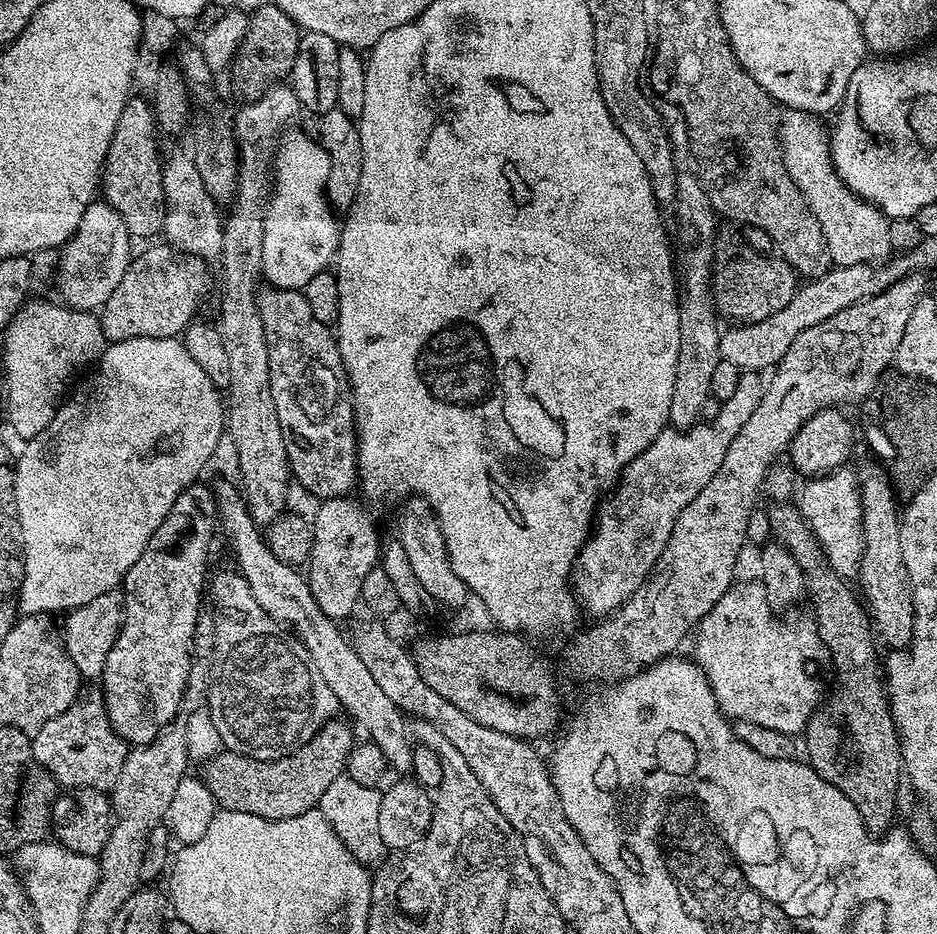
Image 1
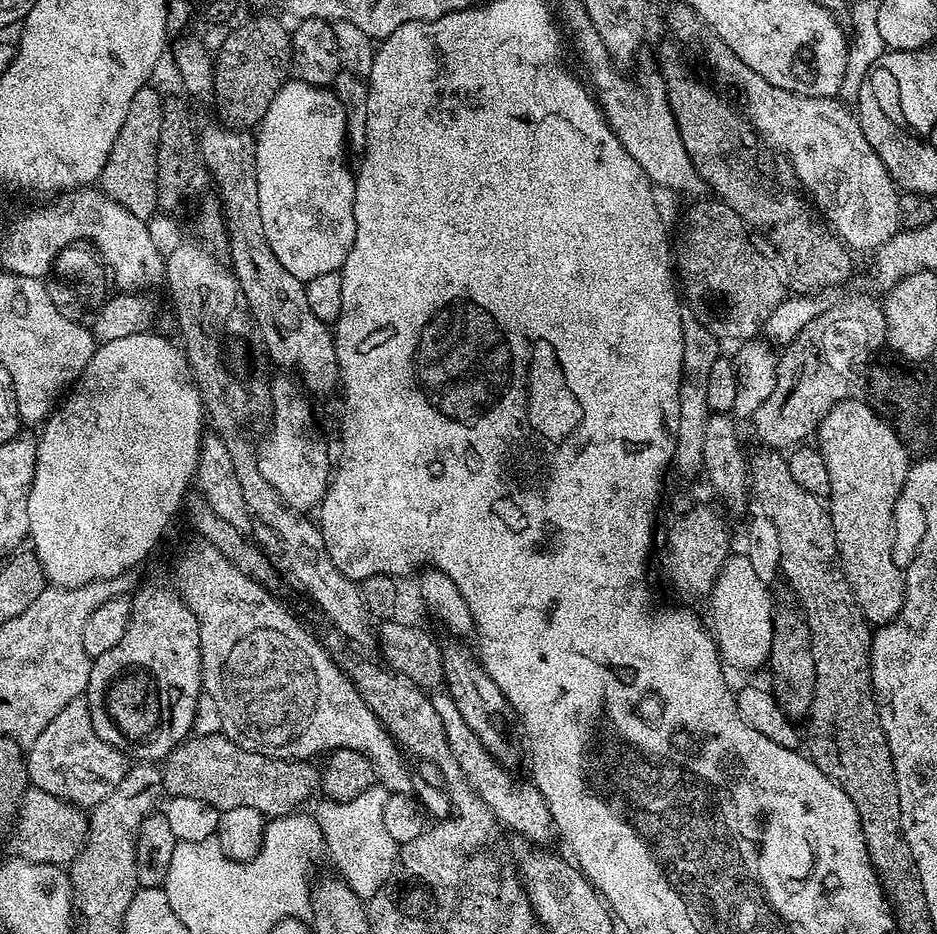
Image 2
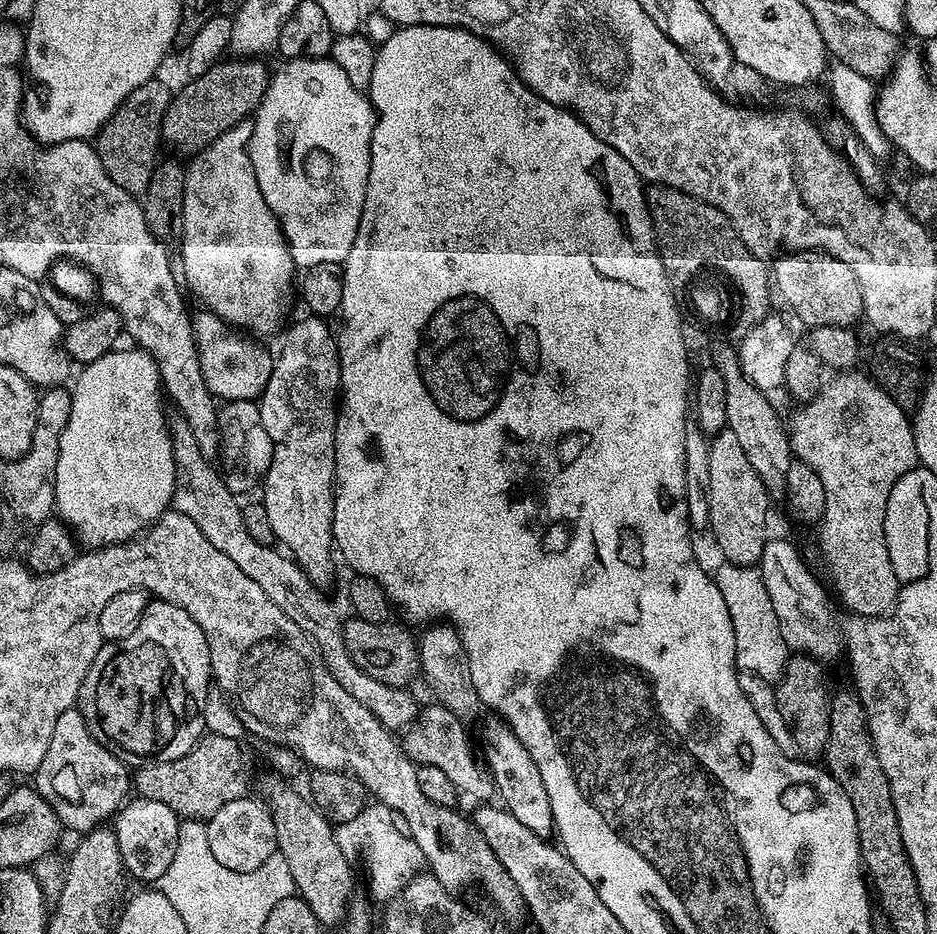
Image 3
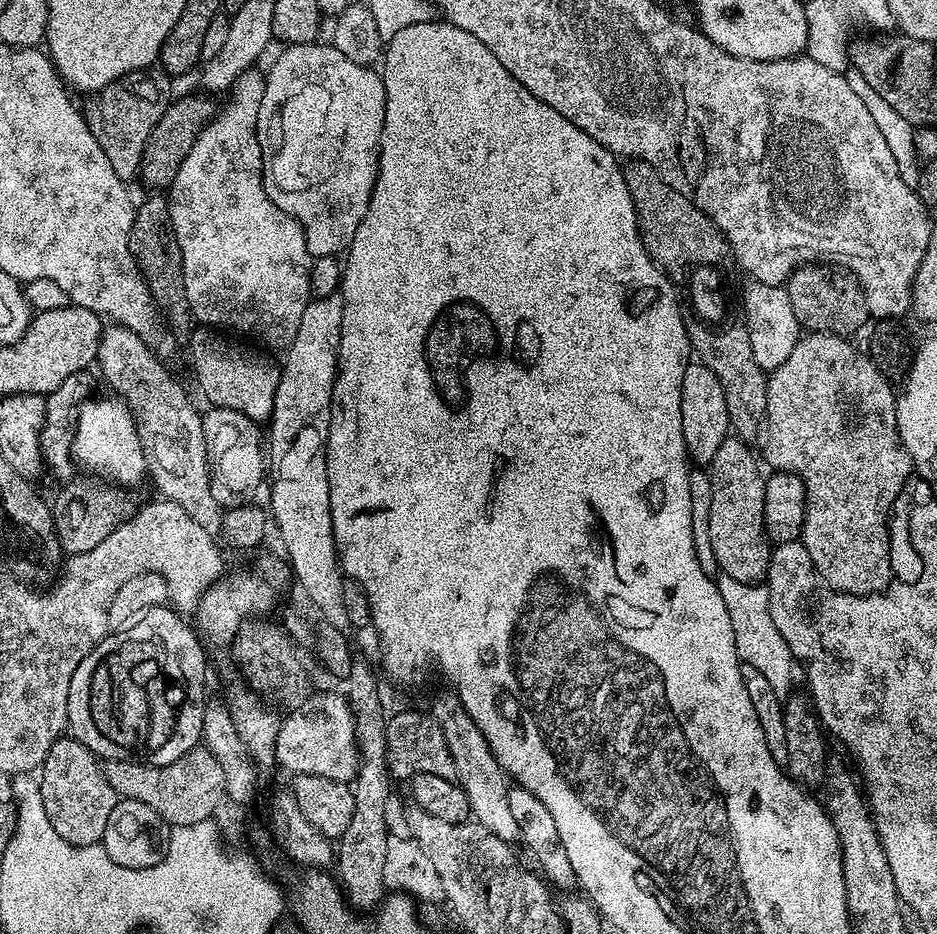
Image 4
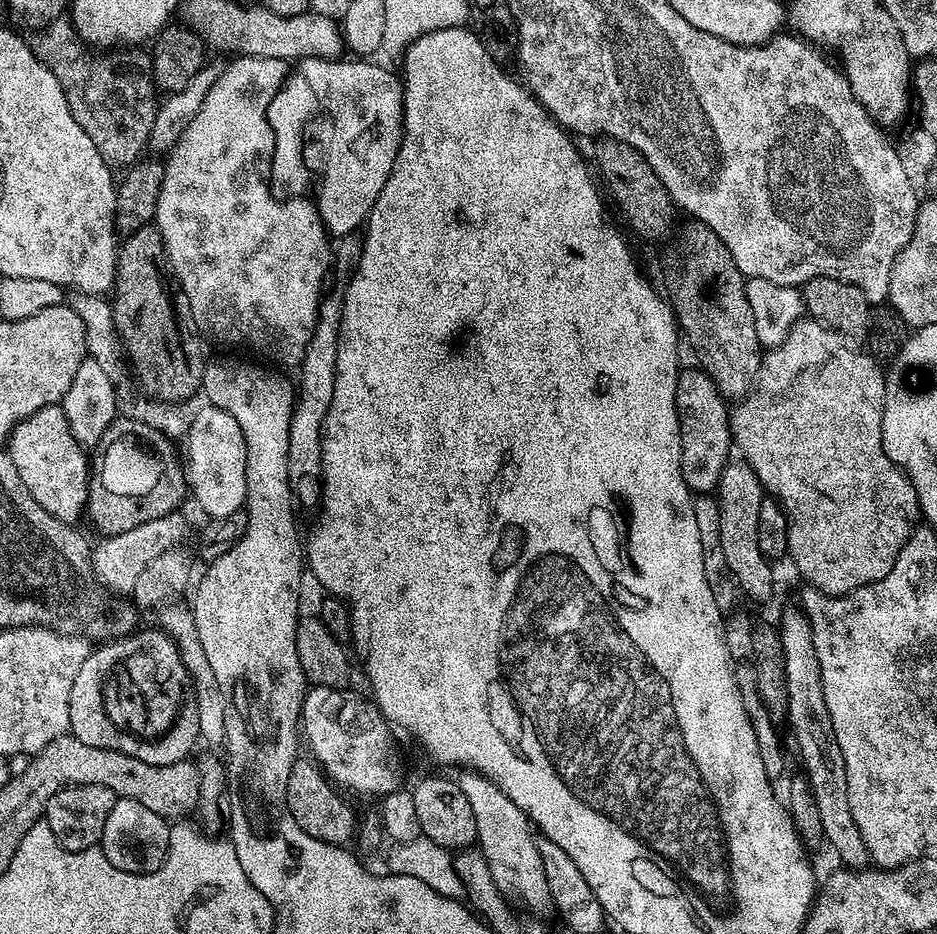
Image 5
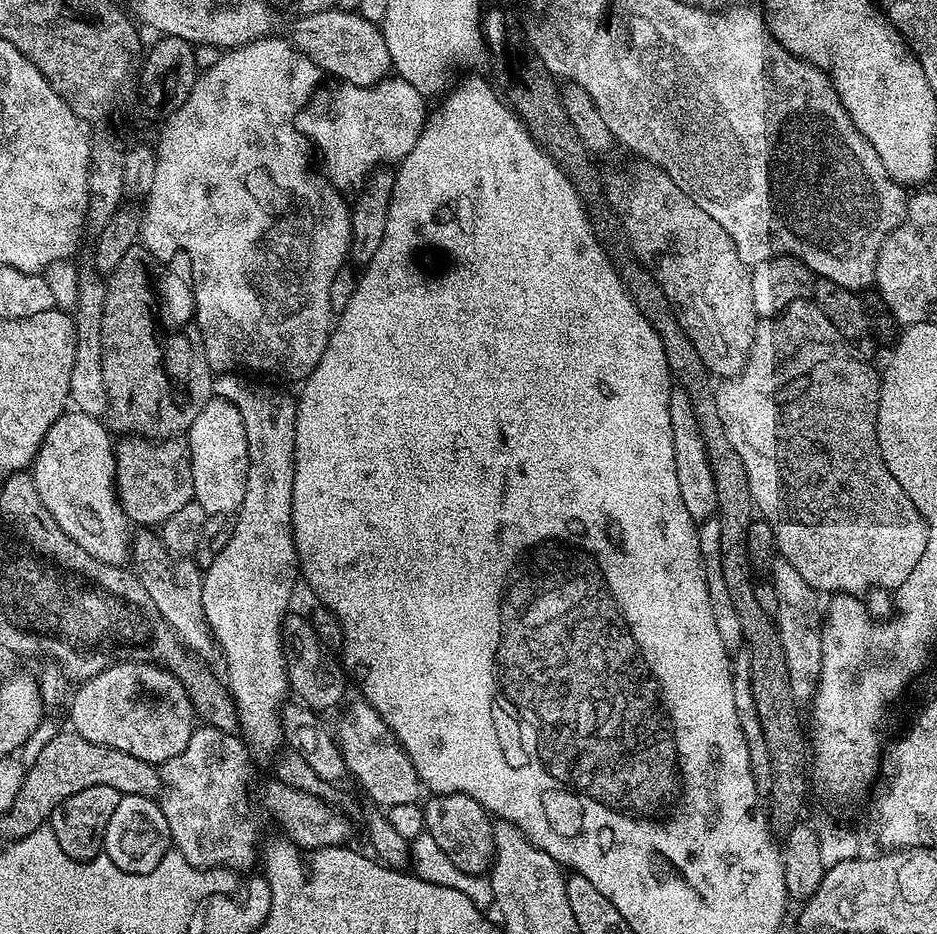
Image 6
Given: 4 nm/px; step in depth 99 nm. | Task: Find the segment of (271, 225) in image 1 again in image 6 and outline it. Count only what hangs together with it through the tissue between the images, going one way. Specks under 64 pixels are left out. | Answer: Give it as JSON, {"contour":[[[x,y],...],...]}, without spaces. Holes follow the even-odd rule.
{"contour":[[[387,76],[384,79],[379,80],[378,83],[372,84],[369,87],[358,86],[357,84],[349,84],[347,82],[339,83],[336,87],[338,87],[335,91],[328,90],[326,88],[318,90],[315,95],[311,97],[307,104],[305,104],[303,110],[296,117],[295,125],[299,129],[301,133],[309,140],[309,143],[316,148],[320,154],[320,158],[322,160],[321,169],[323,173],[328,177],[333,185],[336,188],[343,192],[350,192],[350,190],[354,190],[353,192],[359,191],[365,184],[369,174],[378,167],[381,167],[385,164],[390,164],[386,162],[397,163],[404,159],[406,154],[410,152],[414,148],[414,144],[417,142],[417,138],[420,136],[421,131],[424,129],[425,122],[428,117],[428,105],[426,106],[427,99],[425,95],[423,95],[420,91],[416,90],[410,82],[406,82],[406,80],[399,76]]]}

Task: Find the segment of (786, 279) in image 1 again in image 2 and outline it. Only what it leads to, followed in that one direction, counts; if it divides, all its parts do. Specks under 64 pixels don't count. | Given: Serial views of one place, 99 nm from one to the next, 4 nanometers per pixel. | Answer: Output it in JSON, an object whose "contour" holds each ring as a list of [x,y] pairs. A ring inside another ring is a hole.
{"contour":[[[715,198],[709,201],[709,204],[704,204],[701,208],[689,210],[688,225],[684,228],[684,249],[675,253],[674,264],[678,269],[679,279],[688,280],[682,284],[682,288],[683,291],[684,288],[688,291],[688,296],[694,303],[702,304],[705,300],[720,298],[721,306],[714,307],[712,312],[704,316],[704,325],[710,330],[710,334],[714,334],[721,342],[748,342],[763,333],[764,323],[770,318],[770,314],[774,314],[774,310],[778,310],[780,303],[786,299],[786,280],[781,269],[775,263],[772,265],[748,241],[748,236],[744,233],[746,225],[740,215]]]}

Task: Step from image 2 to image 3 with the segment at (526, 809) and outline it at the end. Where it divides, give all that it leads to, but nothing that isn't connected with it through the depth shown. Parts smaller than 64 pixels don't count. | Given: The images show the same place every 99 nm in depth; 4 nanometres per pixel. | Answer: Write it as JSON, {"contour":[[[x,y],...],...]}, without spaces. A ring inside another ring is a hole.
{"contour":[[[432,702],[429,708],[421,707],[413,724],[407,725],[402,732],[402,747],[409,760],[419,766],[438,766],[454,782],[457,793],[473,796],[476,802],[488,802],[494,796],[494,781],[487,767],[472,753],[472,744],[468,741],[465,721],[446,710],[443,704]]]}

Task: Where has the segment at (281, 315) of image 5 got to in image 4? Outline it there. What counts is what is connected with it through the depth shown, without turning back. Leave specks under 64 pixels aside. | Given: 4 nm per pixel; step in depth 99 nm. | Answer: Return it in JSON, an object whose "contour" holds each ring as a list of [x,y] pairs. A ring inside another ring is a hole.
{"contour":[[[253,66],[247,72],[236,79],[230,89],[232,100],[228,100],[217,111],[216,115],[205,124],[203,130],[196,136],[194,146],[190,146],[190,154],[186,154],[186,162],[178,166],[178,174],[170,185],[170,199],[168,200],[169,217],[172,219],[172,233],[176,236],[178,246],[182,250],[182,266],[184,267],[184,289],[188,299],[188,310],[193,317],[200,319],[201,325],[213,330],[223,330],[228,334],[235,334],[237,337],[249,336],[257,345],[268,348],[280,348],[287,350],[295,340],[298,328],[302,323],[302,314],[306,311],[309,300],[313,298],[312,287],[310,286],[310,270],[312,269],[313,254],[307,248],[306,234],[302,225],[290,214],[284,213],[278,206],[272,204],[266,194],[263,182],[263,154],[259,146],[259,139],[256,136],[256,115],[259,112],[259,103],[265,86],[265,73],[259,72],[259,67]]]}

